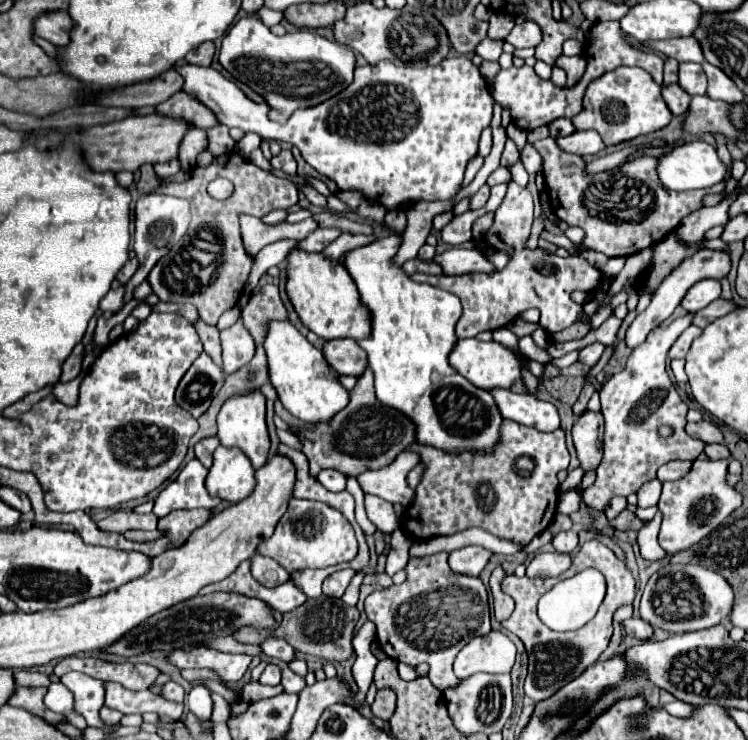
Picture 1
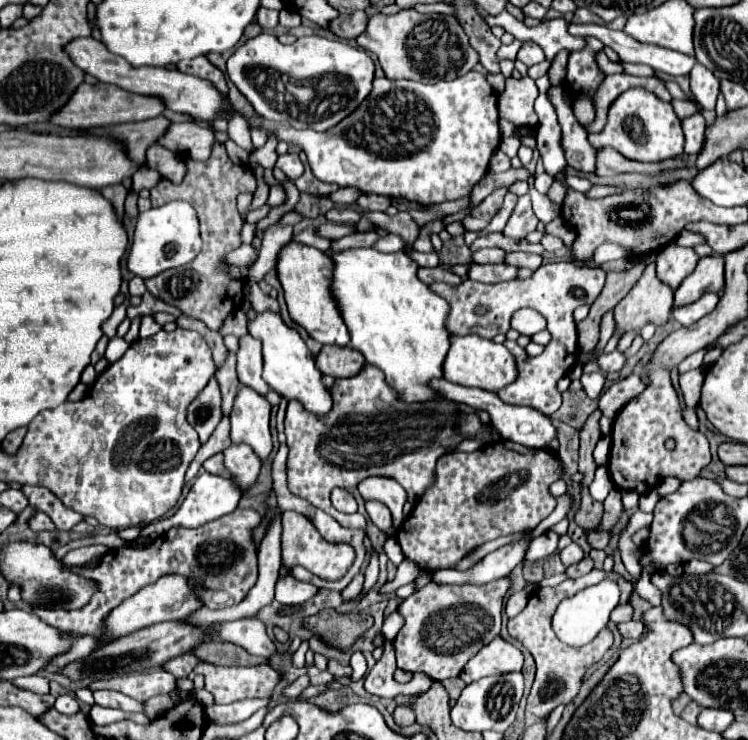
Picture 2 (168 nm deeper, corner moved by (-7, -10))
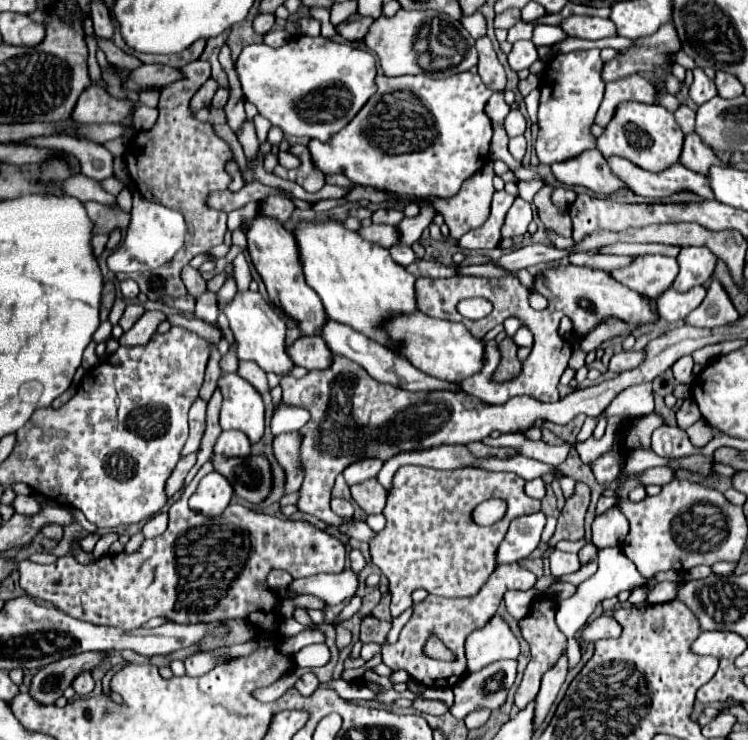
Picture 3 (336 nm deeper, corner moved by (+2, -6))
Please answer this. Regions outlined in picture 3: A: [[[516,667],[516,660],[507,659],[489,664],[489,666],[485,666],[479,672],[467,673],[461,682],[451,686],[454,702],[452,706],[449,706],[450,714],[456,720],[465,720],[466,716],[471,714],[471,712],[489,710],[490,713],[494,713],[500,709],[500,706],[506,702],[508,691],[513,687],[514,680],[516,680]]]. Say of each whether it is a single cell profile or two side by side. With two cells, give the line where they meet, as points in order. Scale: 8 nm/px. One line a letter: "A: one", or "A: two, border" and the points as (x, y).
A: one

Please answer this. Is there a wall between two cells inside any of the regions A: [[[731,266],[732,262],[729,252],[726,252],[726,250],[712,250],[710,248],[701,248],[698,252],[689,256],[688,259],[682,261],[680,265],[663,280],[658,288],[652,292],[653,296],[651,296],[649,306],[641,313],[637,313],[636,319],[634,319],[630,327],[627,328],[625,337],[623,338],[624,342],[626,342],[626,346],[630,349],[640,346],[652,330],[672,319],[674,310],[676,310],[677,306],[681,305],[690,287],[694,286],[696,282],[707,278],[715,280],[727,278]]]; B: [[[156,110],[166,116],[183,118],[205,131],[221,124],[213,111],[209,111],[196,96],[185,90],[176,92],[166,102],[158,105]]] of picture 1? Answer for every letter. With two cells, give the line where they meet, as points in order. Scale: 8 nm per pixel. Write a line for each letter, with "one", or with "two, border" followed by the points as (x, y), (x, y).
A: one
B: one

